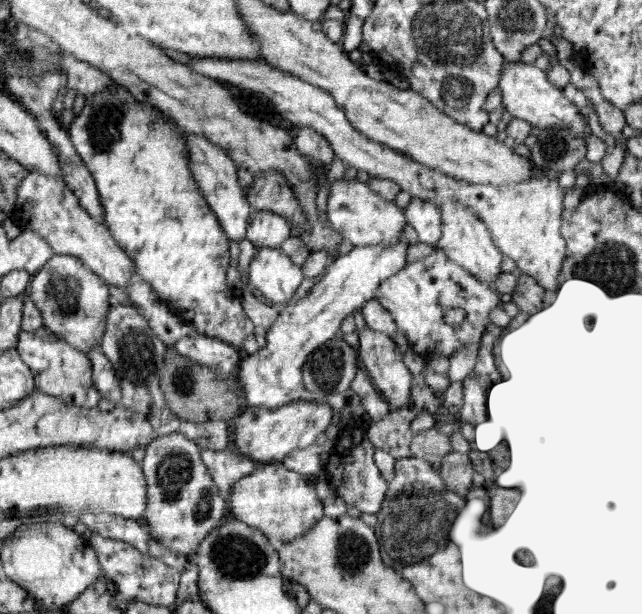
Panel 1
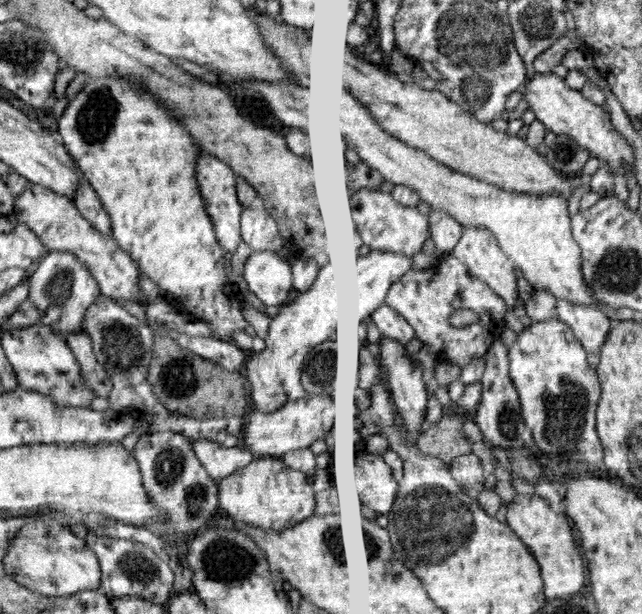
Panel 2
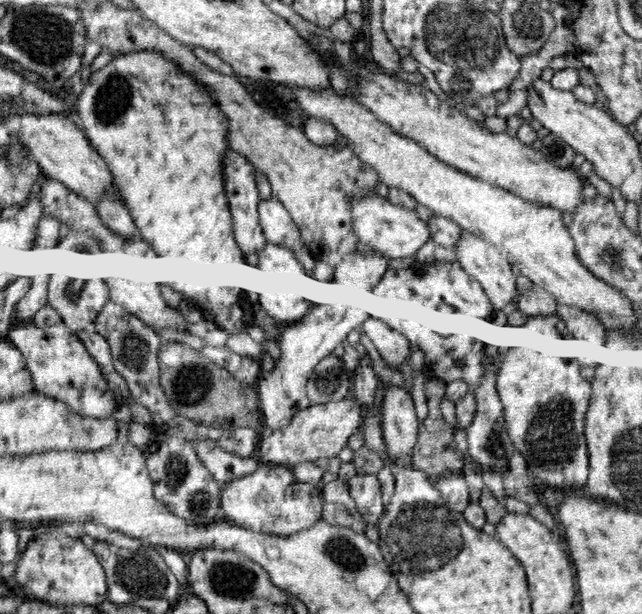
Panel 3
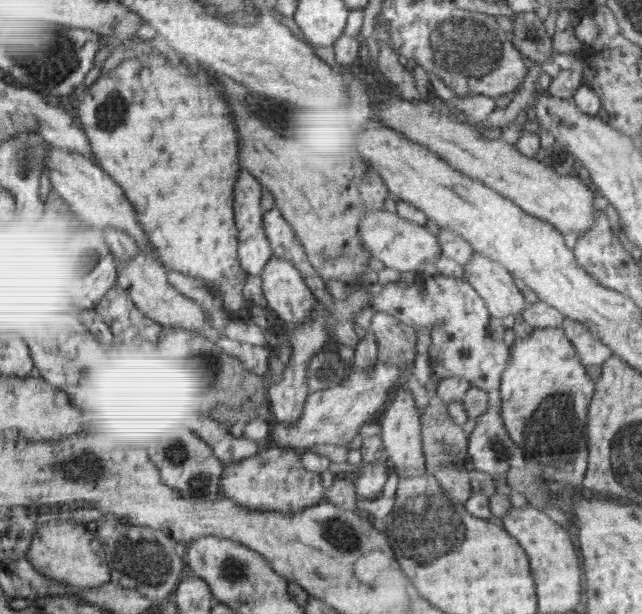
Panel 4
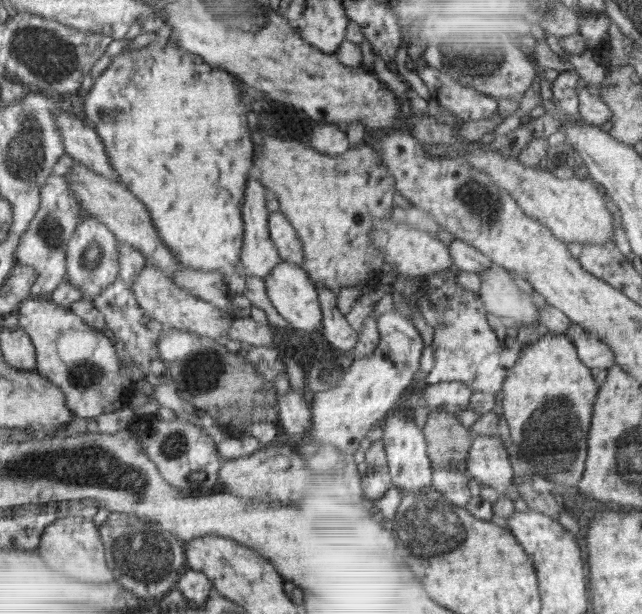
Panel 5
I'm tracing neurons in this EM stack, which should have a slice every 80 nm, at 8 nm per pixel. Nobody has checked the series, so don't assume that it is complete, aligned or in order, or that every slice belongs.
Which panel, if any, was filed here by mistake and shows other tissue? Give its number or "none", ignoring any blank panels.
none

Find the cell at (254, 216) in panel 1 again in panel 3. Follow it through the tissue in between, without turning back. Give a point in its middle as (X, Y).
(279, 229)

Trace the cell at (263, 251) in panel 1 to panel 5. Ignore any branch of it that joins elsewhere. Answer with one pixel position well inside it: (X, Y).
(291, 290)

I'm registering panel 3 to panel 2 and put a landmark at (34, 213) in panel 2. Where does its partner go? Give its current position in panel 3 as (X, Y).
(43, 200)

